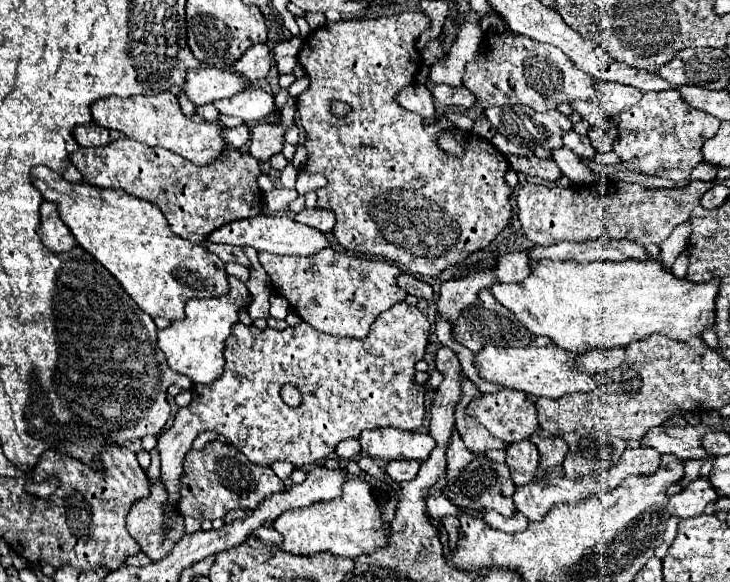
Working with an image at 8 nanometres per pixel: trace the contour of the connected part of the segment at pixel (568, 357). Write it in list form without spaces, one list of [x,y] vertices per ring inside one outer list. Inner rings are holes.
[[[485,345],[485,349],[481,349],[481,353],[475,353],[473,365],[477,369],[477,373],[481,375],[481,379],[485,379],[487,383],[499,385],[499,387],[511,387],[511,389],[521,389],[529,395],[535,397],[547,397],[547,399],[559,399],[567,393],[587,393],[597,389],[601,383],[605,383],[605,373],[597,373],[597,375],[587,375],[587,373],[577,373],[573,369],[573,361],[575,361],[577,353],[569,353],[563,351],[557,345],[549,345],[549,347],[493,347],[493,345]]]

